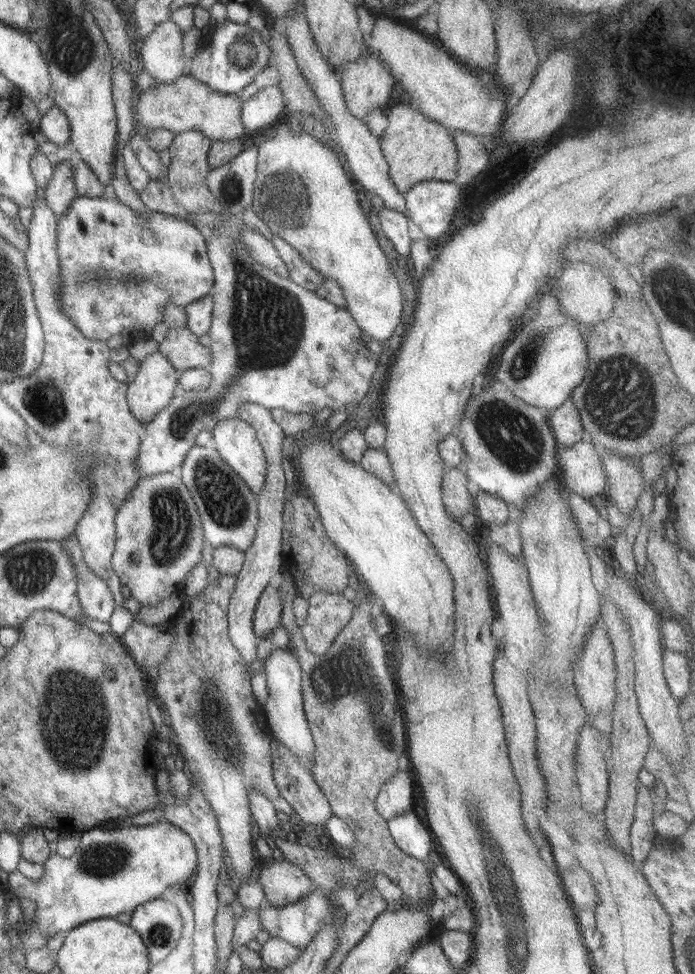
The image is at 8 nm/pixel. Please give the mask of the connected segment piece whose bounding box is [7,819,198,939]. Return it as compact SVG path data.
M166 820L144 826L130 826L108 830L94 827L82 833L76 854L62 857L50 855L43 862L44 873L38 881L26 878L20 871L8 873L8 888L20 899L32 900L36 904L33 926L50 939L59 932L68 933L83 923L100 918L116 918L122 913L132 913L140 904L164 898L169 887L181 884L184 888L192 881L197 870L198 858L194 840L178 826Z

